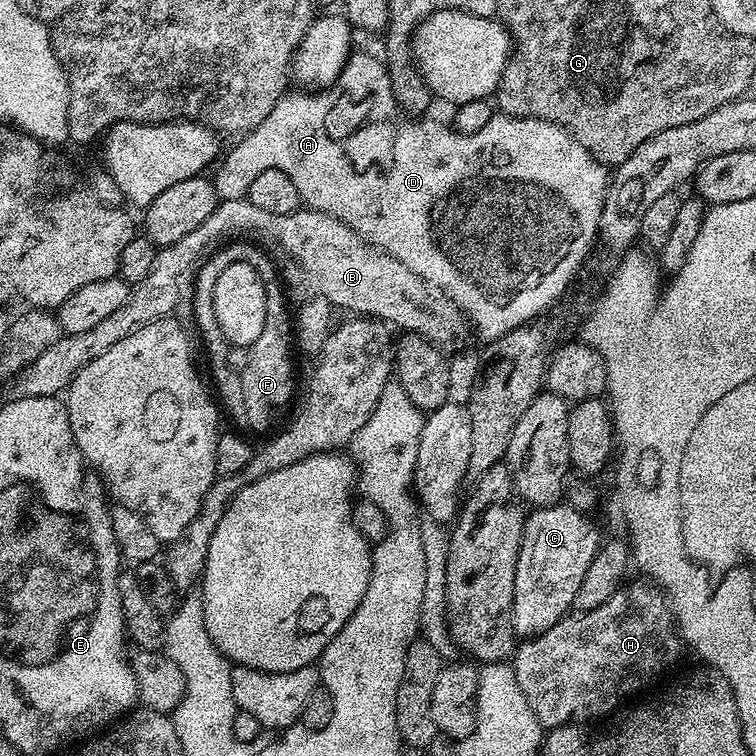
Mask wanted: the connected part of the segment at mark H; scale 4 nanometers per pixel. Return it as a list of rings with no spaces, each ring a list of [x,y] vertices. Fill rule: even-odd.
[[[648,582],[640,583],[644,584],[625,583],[610,598],[606,598],[606,602],[602,602],[602,606],[598,606],[589,612],[577,611],[575,614],[569,614],[565,616],[564,619],[558,621],[554,626],[550,626],[550,630],[546,630],[541,636],[533,636],[525,639],[523,643],[517,647],[516,655],[513,656],[510,661],[512,669],[518,678],[518,686],[522,690],[522,694],[526,694],[526,702],[530,702],[530,710],[534,710],[538,722],[545,729],[561,728],[563,724],[573,722],[592,722],[595,721],[592,720],[595,716],[604,716],[607,712],[614,711],[615,708],[619,706],[620,700],[638,691],[654,676],[662,673],[675,660],[680,642],[674,629],[673,613],[668,606],[664,594],[660,592],[655,585]]]

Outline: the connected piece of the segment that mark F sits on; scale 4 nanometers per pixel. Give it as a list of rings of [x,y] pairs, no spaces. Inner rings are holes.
[[[257,246],[256,256],[244,256],[244,262],[246,266],[254,266],[254,270],[258,270],[266,290],[266,326],[262,326],[262,334],[258,334],[258,339],[243,353],[244,368],[239,369],[242,398],[248,411],[247,427],[264,432],[271,424],[279,425],[285,419],[284,411],[292,400],[294,316],[286,299],[277,261],[272,261],[268,252]]]

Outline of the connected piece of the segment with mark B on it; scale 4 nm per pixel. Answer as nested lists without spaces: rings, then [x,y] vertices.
[[[247,198],[242,200],[220,200],[214,214],[202,222],[186,238],[170,246],[160,248],[150,266],[146,278],[138,282],[128,293],[128,301],[120,310],[114,310],[104,321],[82,334],[64,334],[54,346],[42,350],[30,366],[23,372],[11,377],[11,399],[59,397],[72,380],[94,358],[106,354],[110,346],[122,342],[129,334],[134,334],[142,326],[155,320],[163,320],[175,313],[178,302],[182,302],[191,293],[196,282],[196,272],[209,255],[208,243],[219,236],[228,236],[231,232],[265,232],[280,243],[280,248],[287,259],[293,260],[310,278],[314,278],[318,290],[326,294],[333,309],[346,308],[348,313],[360,318],[381,321],[393,329],[404,328],[405,333],[426,338],[431,344],[437,344],[445,353],[452,354],[455,348],[464,344],[470,332],[470,324],[460,307],[445,296],[440,289],[423,280],[414,270],[406,270],[398,258],[375,248],[362,239],[346,222],[334,218],[325,212],[315,212],[313,208],[302,206],[297,212],[272,216],[267,210],[254,206]]]

